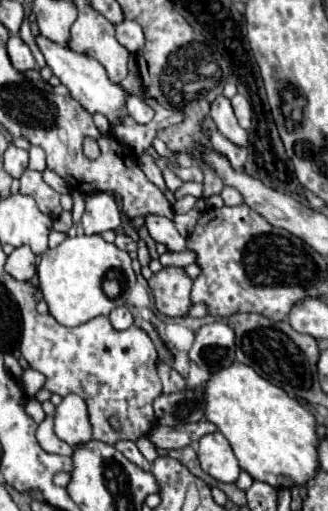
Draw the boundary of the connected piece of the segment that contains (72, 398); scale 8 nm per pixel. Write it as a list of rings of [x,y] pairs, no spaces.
[[[67,395],[55,413],[55,433],[71,447],[79,447],[93,439],[87,403],[79,395]]]

